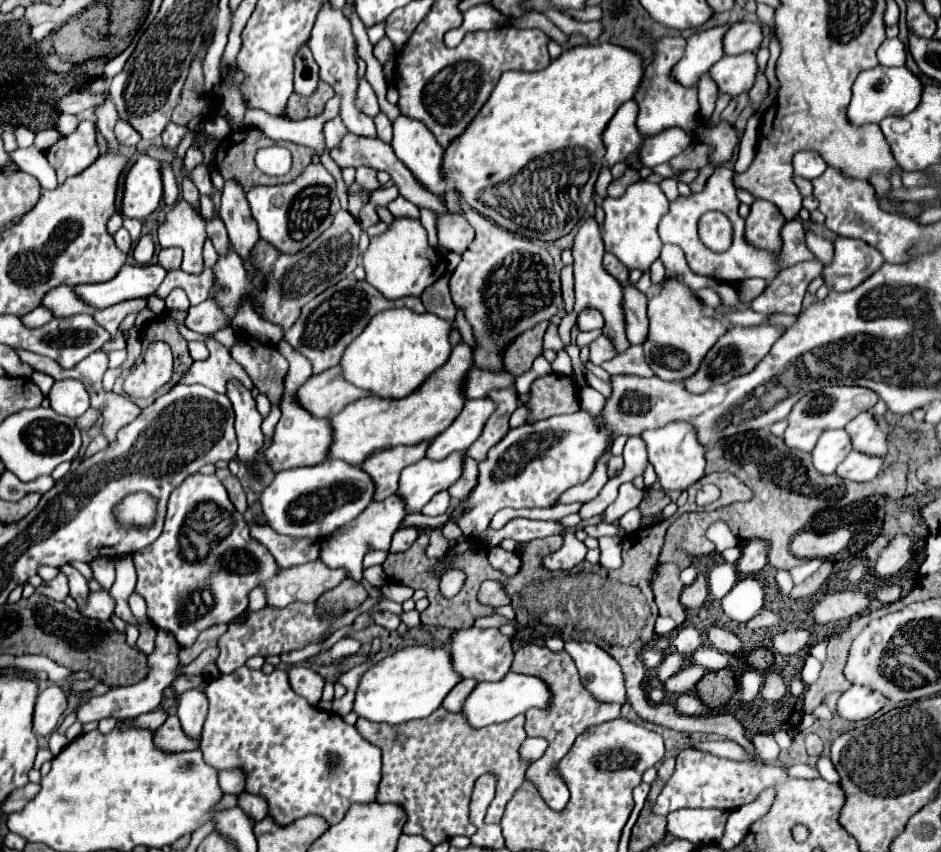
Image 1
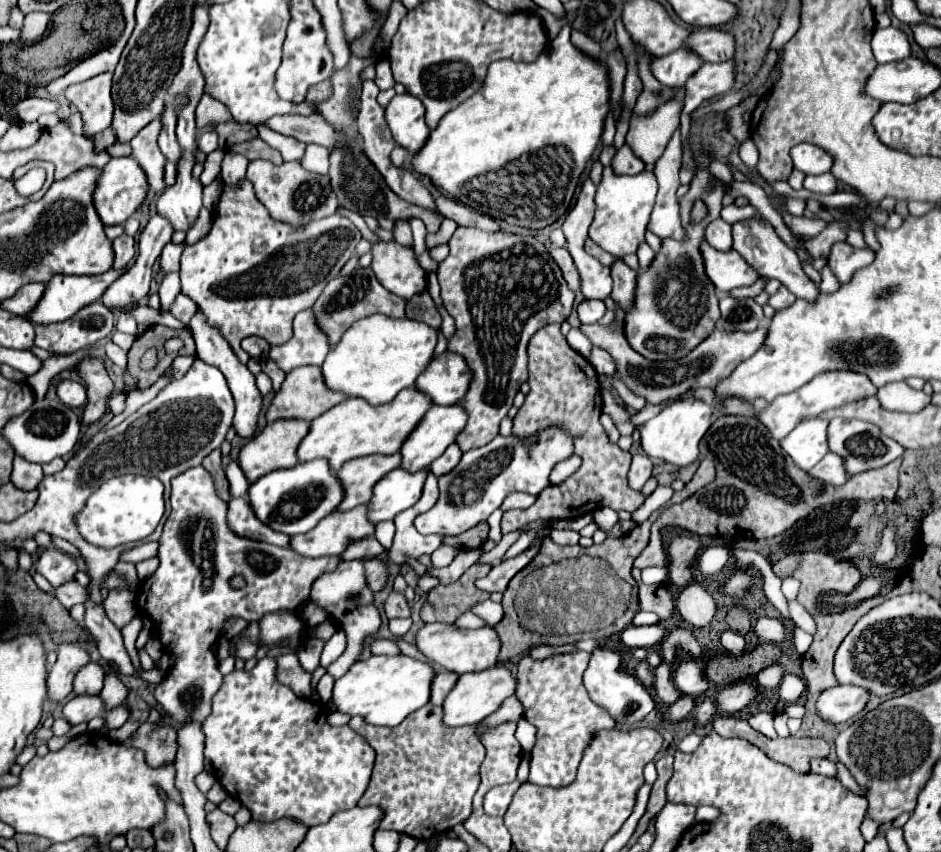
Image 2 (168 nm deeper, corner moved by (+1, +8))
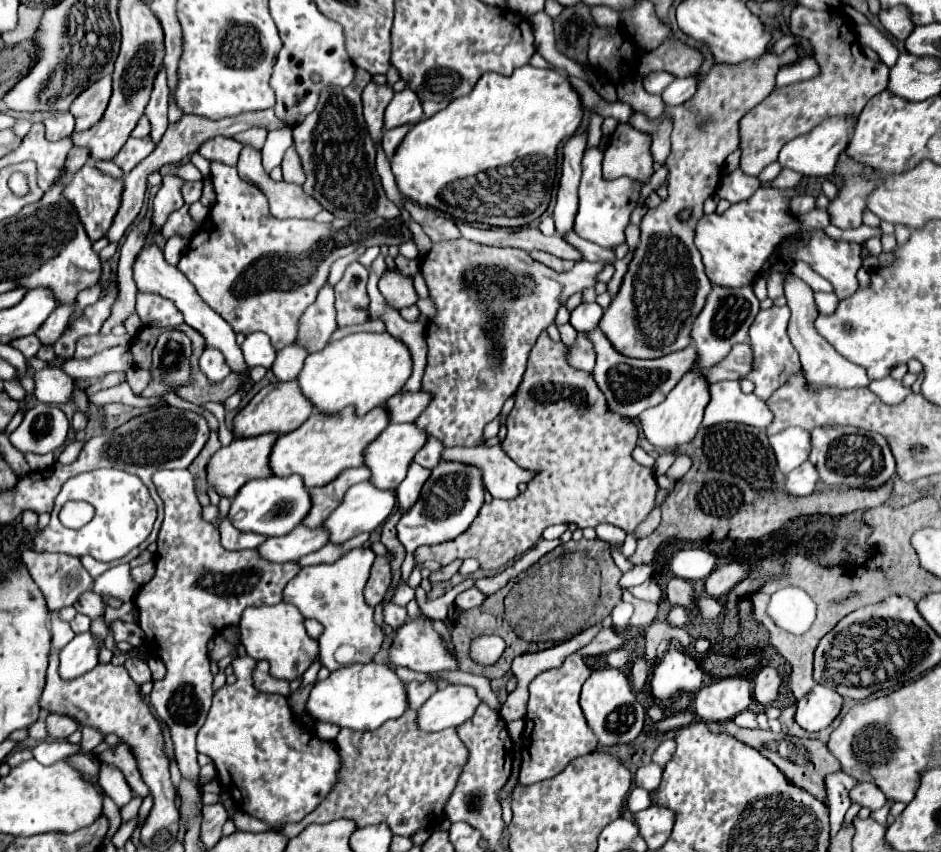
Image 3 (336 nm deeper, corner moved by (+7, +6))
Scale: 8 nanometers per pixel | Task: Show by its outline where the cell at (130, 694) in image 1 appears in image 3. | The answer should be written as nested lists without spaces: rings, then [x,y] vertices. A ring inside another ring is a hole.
[[[50,714],[46,718],[46,730],[48,730],[50,738],[54,738],[54,740],[66,740],[74,730],[78,730],[78,722],[72,720],[70,716]]]

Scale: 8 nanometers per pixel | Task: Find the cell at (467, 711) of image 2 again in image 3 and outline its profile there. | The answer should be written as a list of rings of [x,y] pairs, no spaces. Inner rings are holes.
[[[446,684],[438,688],[424,702],[424,706],[420,706],[420,710],[416,710],[416,726],[420,726],[420,730],[426,732],[456,728],[474,714],[478,704],[480,698],[476,696],[474,688]]]

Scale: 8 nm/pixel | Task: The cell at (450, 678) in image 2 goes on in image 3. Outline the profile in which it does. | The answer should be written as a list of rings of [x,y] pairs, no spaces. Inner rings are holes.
[[[408,682],[406,694],[408,694],[408,710],[418,710],[424,700],[428,700],[438,690],[438,684],[434,682]]]

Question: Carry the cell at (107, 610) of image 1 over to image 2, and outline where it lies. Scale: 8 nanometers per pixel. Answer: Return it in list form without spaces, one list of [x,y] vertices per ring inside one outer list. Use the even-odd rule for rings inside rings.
[[[110,590],[108,596],[104,598],[102,606],[106,608],[106,614],[108,618],[118,626],[122,628],[124,624],[128,624],[134,614],[136,614],[136,604],[134,604],[134,594],[128,592],[128,590]]]

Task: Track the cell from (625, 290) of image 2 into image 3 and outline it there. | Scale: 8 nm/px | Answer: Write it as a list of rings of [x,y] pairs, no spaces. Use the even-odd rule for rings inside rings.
[[[568,232],[562,238],[582,254],[582,260],[588,260],[588,262],[614,262],[616,260],[612,250],[604,250],[604,248],[600,248],[600,246],[596,246],[596,244],[584,240],[584,238],[580,238],[574,232]]]

